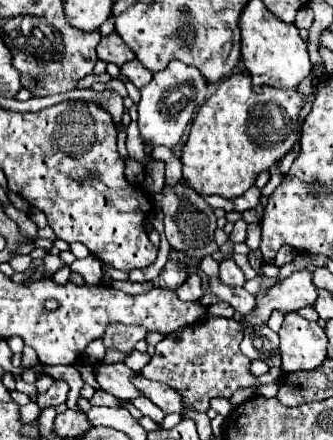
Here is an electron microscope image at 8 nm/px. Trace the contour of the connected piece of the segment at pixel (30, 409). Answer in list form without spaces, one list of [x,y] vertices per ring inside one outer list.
[[[30,402],[30,404],[26,404],[26,406],[20,406],[20,420],[22,420],[24,424],[26,424],[26,422],[34,422],[38,416],[40,416],[40,412],[38,412],[36,402]]]

